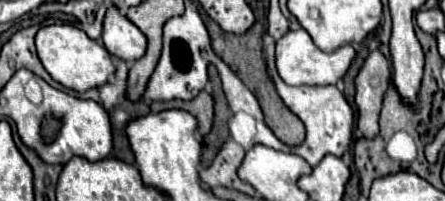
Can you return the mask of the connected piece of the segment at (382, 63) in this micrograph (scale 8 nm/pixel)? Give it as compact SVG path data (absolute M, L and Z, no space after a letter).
M371 50L355 76L355 104L359 110L357 128L365 138L375 138L379 134L379 112L383 94L389 86L389 78L391 62L379 50Z

